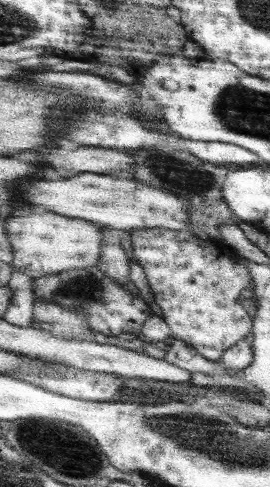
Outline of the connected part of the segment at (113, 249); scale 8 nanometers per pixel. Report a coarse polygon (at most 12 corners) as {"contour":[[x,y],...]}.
{"contour":[[101,226],[102,258],[97,267],[125,287],[130,259],[119,232]]}

